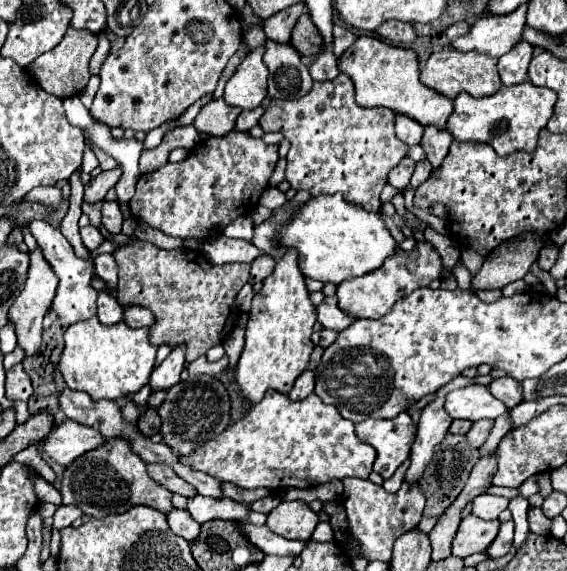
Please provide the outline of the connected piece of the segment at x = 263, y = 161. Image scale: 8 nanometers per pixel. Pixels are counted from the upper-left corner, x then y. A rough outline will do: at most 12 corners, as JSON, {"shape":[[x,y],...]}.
{"shape":[[234,130],[140,174],[130,212],[208,240],[258,206],[278,146]]}

